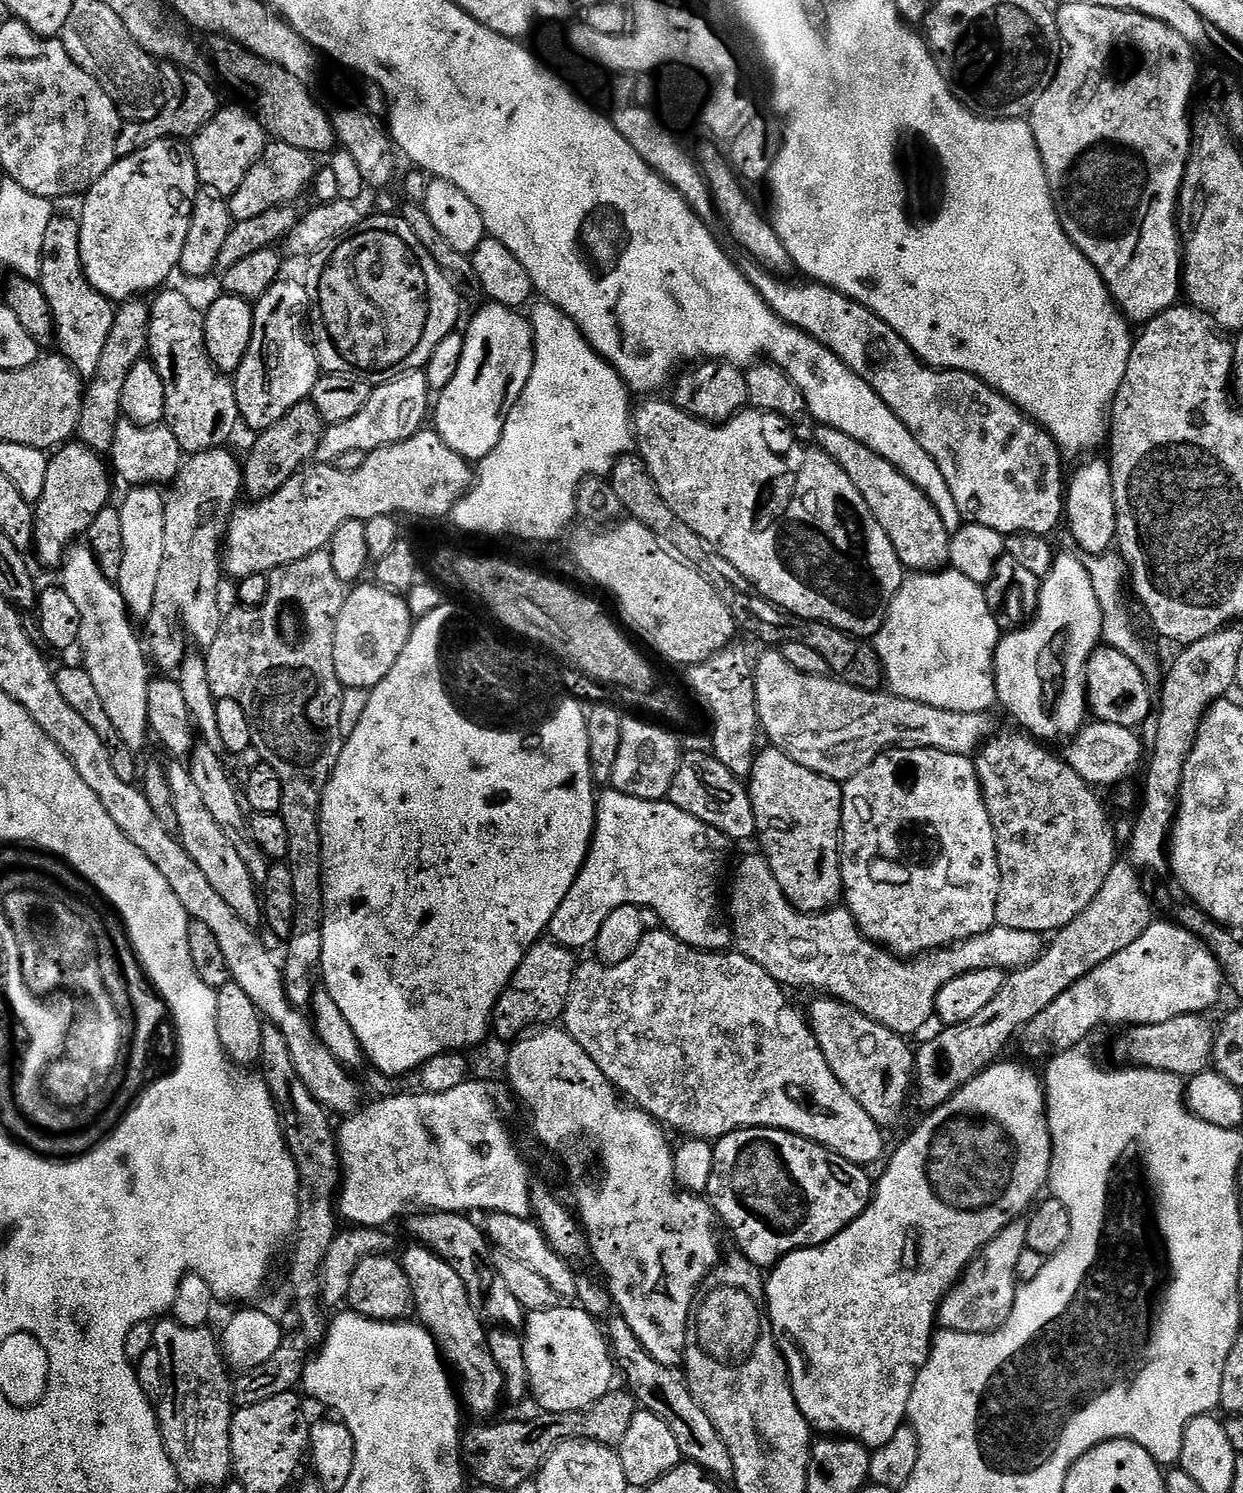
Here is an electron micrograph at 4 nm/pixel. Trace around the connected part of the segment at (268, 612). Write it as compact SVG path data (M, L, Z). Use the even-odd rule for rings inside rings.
M321 550L307 556L296 562L284 564L280 568L276 568L268 576L268 597L263 600L258 606L253 608L246 608L243 606L236 606L233 612L225 611L222 616L222 623L218 630L218 638L214 638L214 642L207 645L206 648L206 670L208 671L208 682L212 695L216 698L228 697L233 699L234 702L241 704L243 710L246 712L246 718L250 722L250 734L252 738L252 746L256 747L263 763L268 764L273 770L274 774L278 774L278 778L282 782L282 806L279 810L279 815L282 822L286 822L286 834L290 834L290 850L288 851L287 865L290 870L290 879L294 885L294 918L292 919L292 929L290 934L286 937L286 944L288 944L288 957L282 960L282 979L284 981L284 989L286 990L286 998L292 1003L292 1007L297 1010L304 1010L312 1003L312 993L314 991L314 983L312 984L312 975L317 975L320 966L320 955L322 954L322 926L324 925L324 886L320 882L320 875L322 874L322 866L320 865L320 855L322 854L322 838L320 837L320 803L324 797L324 786L328 782L329 776L332 775L332 765L334 763L334 748L332 752L332 738L334 739L334 732L336 721L340 714L340 697L342 686L338 682L338 678L334 674L332 667L332 635L334 634L334 626L336 625L336 616L340 612L340 607L344 604L346 595L346 584L338 578L338 574L334 574L334 566L330 562L327 551ZM283 604L296 604L296 608L300 611L298 613L299 619L302 621L302 632L304 628L305 636L304 641L297 646L293 652L288 652L284 656L284 640L282 637L281 619L285 615L286 609Z

